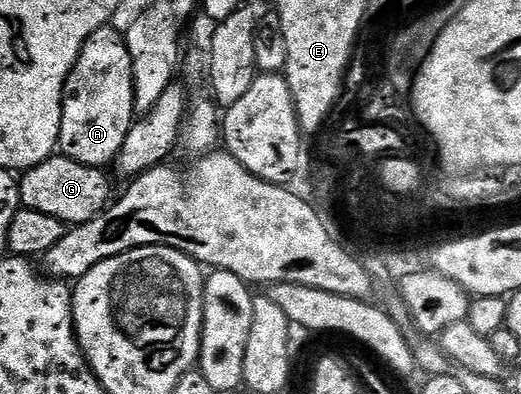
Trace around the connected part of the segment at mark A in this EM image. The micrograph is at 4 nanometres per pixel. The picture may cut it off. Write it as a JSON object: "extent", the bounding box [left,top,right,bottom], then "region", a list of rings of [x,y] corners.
{"extent":[59,33,134,168],"region":[[[97,33],[85,43],[72,72],[64,82],[59,154],[87,167],[107,168],[128,136],[134,122],[132,62],[123,42],[112,43],[108,33]]]}

